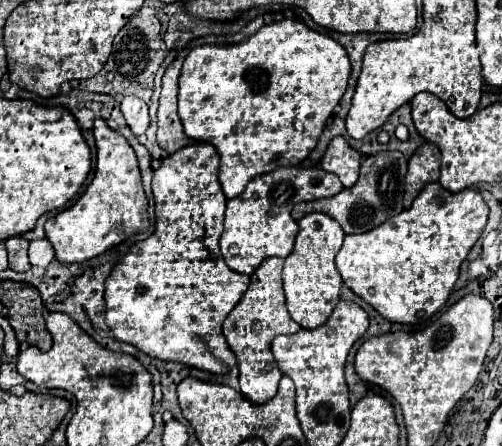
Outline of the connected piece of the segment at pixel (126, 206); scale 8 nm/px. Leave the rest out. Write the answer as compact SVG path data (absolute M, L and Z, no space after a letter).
M96 119L92 131L98 149L92 183L72 207L46 221L46 237L56 251L56 259L66 265L92 259L130 235L148 229L148 201L142 189L134 149L120 133L112 131L104 119Z

